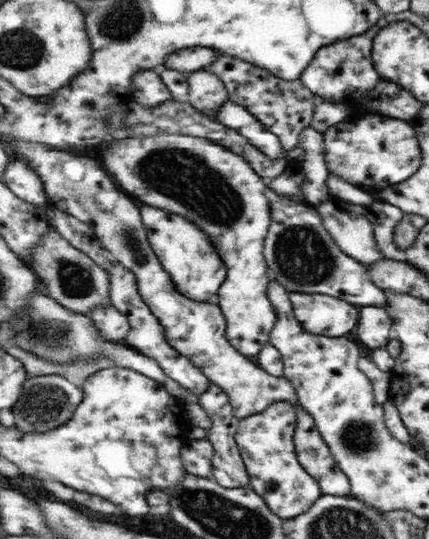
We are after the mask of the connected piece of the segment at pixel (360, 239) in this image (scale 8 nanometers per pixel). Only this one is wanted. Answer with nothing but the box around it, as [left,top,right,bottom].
[316,197,385,266]

